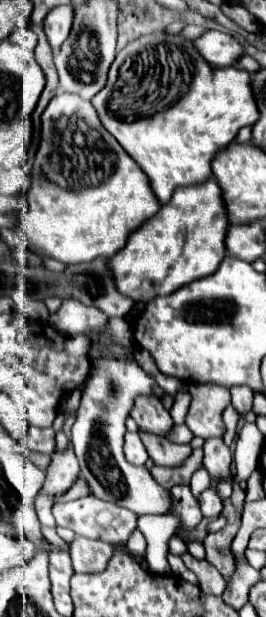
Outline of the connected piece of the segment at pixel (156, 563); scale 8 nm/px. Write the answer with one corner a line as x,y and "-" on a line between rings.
176,514
138,518
138,530
142,530
147,542
145,559
148,560
150,572
162,574
162,576
172,574
166,554
168,554
168,540
174,536
178,526
180,526
180,516

